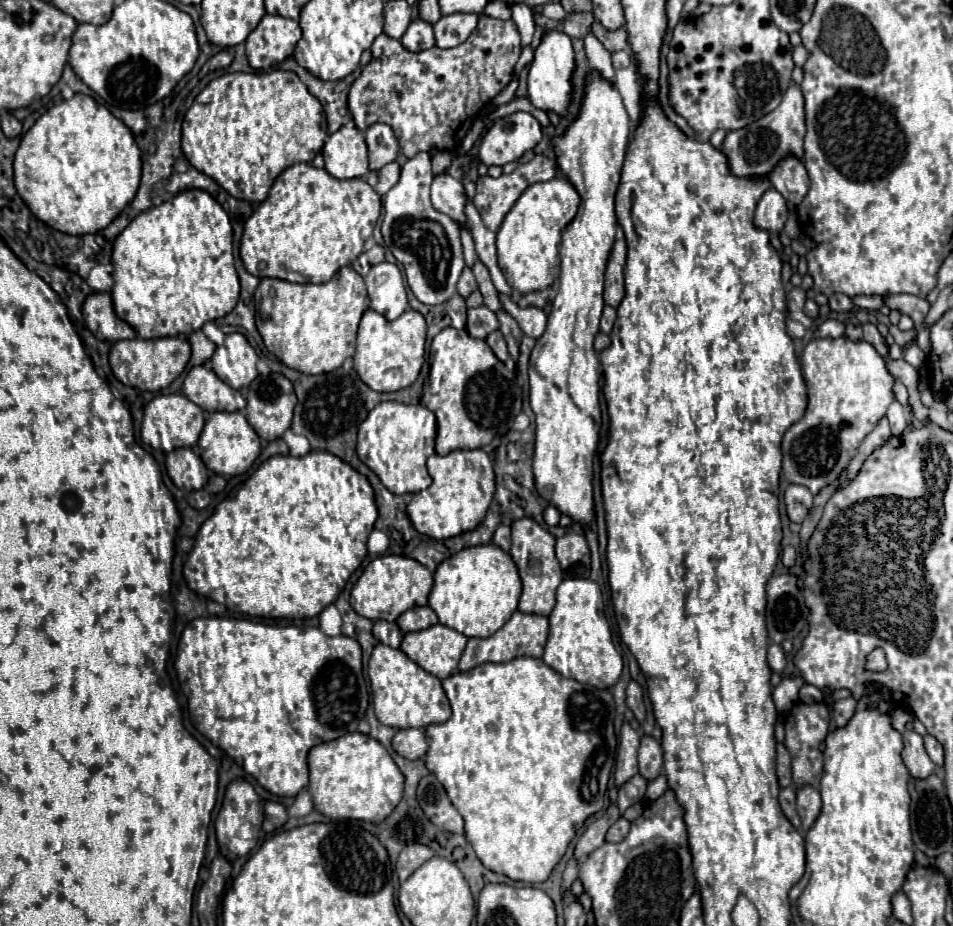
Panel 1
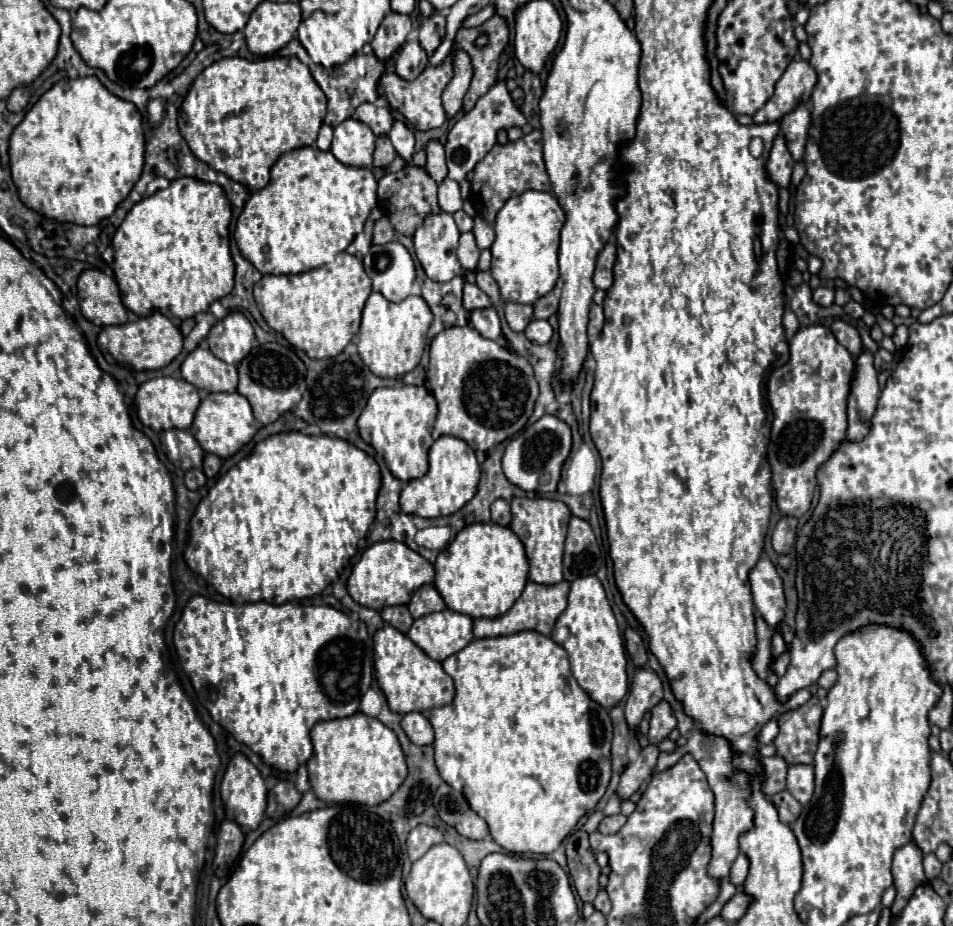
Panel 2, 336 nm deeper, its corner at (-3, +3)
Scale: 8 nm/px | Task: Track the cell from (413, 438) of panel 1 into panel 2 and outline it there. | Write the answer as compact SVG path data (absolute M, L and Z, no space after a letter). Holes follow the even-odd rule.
M380 387L370 395L362 415L358 417L358 433L368 445L374 447L378 455L384 457L392 475L408 483L428 473L428 451L434 443L430 433L436 413L438 407L434 395L426 387Z

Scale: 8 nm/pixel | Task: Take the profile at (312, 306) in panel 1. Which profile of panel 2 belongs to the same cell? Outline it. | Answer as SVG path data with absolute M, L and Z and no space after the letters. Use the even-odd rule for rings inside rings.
M338 253L336 259L320 269L298 275L264 275L254 289L256 305L266 323L282 333L294 347L312 359L336 357L354 339L360 329L360 315L370 289L362 261L350 253Z

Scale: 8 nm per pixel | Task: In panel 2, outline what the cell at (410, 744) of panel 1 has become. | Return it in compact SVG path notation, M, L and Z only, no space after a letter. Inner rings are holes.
M406 713L402 717L402 729L414 745L430 745L434 741L434 731L430 721L422 713Z

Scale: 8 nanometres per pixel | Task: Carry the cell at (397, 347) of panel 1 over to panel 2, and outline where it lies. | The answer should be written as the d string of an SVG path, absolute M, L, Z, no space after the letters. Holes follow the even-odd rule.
M372 293L362 311L362 325L356 337L358 355L376 377L398 379L420 363L430 323L432 313L422 297L406 297L400 303L390 303L380 293Z

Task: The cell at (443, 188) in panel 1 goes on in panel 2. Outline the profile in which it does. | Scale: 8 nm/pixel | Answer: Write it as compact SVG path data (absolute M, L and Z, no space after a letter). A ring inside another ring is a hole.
M430 141L426 145L426 153L428 153L428 163L426 163L426 171L428 175L436 181L442 183L448 177L448 167L446 167L446 157L444 157L444 147L438 141Z

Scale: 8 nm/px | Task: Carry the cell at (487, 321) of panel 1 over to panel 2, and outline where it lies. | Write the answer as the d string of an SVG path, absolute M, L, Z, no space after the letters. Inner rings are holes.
M466 283L464 285L464 309L474 311L474 309L488 309L492 303L488 301L486 293L480 291L476 285Z

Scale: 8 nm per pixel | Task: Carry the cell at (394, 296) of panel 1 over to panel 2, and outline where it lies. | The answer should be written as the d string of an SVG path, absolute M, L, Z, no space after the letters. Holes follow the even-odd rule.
M398 241L382 247L372 247L364 257L364 269L372 279L372 291L382 293L390 303L400 303L410 295L410 287L416 277L414 259ZM388 257L388 265L378 269L376 261Z

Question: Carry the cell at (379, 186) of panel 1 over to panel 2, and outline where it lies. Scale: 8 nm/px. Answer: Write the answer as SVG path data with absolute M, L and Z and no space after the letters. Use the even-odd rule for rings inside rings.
M378 137L376 139L376 151L374 151L374 167L378 169L386 169L396 157L396 151L390 143L388 137Z

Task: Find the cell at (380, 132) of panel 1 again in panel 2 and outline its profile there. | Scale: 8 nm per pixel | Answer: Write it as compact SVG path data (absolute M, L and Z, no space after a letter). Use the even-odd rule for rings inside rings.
M362 103L356 109L356 119L366 123L374 131L376 137L388 135L394 125L394 117L392 117L390 109L384 105L374 105L374 103Z

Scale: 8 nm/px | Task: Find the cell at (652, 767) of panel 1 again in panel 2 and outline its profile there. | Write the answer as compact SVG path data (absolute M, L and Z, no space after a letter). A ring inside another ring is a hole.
M660 701L654 709L652 709L652 719L650 719L650 731L648 731L648 743L650 745L658 745L660 741L664 741L670 731L676 727L676 719L668 707L666 701Z

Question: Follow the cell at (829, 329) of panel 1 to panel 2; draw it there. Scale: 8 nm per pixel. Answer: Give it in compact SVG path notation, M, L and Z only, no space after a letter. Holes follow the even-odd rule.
M842 319L834 321L834 323L830 325L830 329L832 329L834 337L838 339L838 343L844 345L854 357L858 357L858 353L860 353L860 349L862 349L862 341L860 341L858 331L856 331L850 323L846 323L846 321L842 321Z

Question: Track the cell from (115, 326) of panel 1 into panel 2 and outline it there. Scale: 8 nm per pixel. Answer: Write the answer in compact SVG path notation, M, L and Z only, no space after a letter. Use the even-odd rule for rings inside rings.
M88 269L80 275L78 301L84 307L82 313L96 317L102 325L124 325L128 321L116 281L100 269Z

